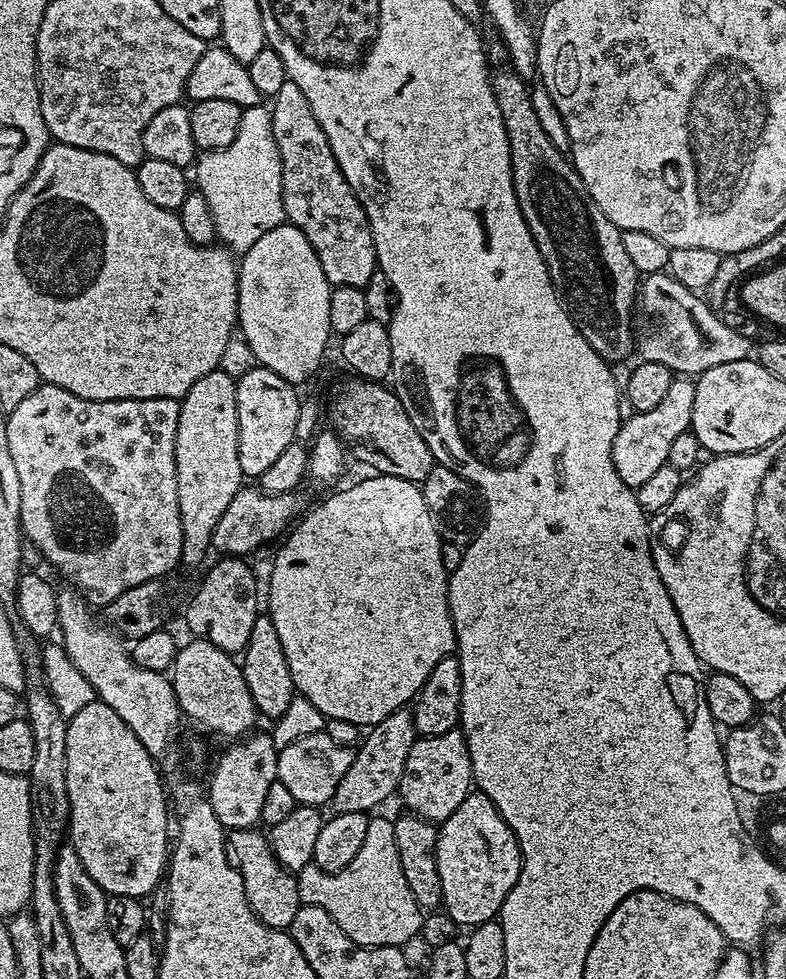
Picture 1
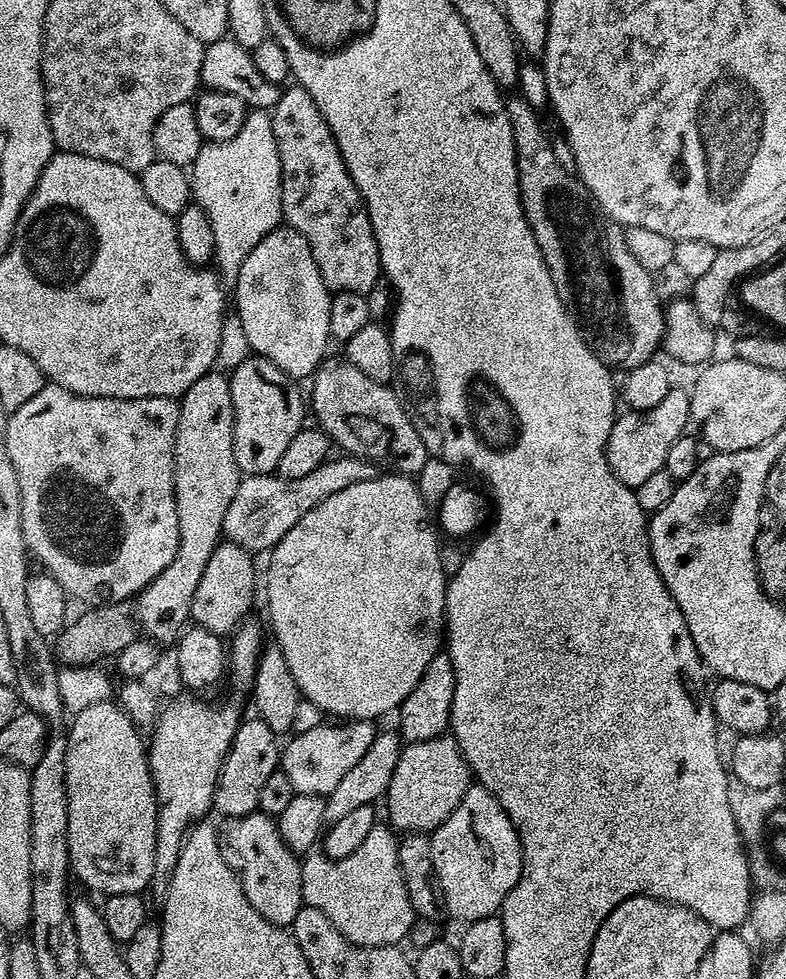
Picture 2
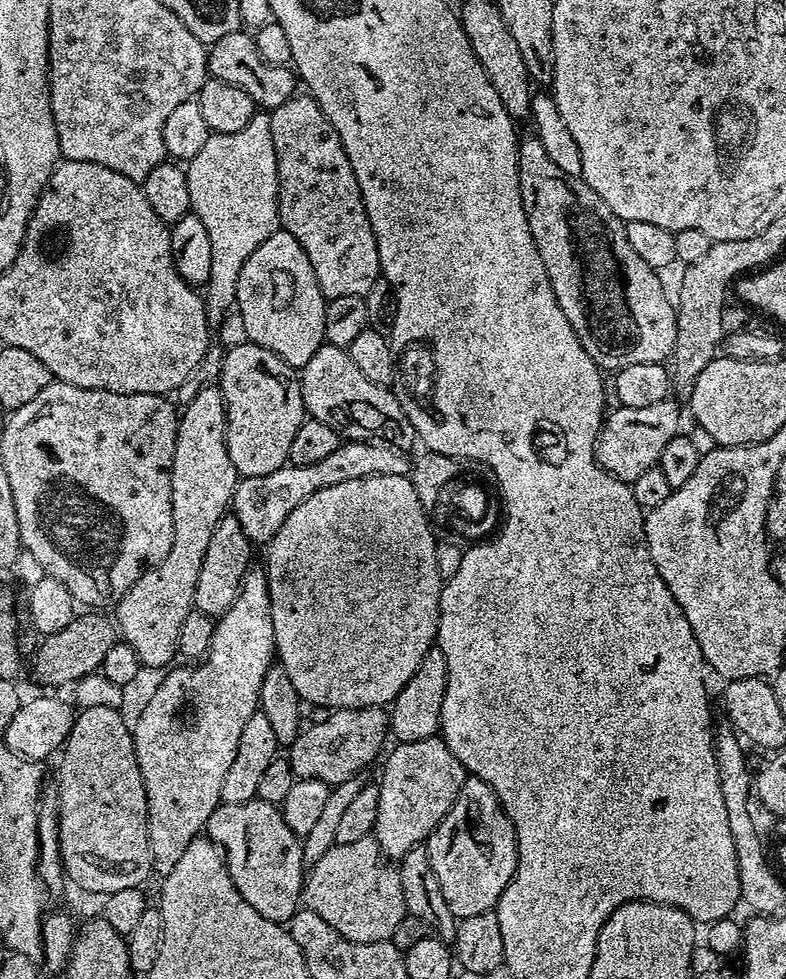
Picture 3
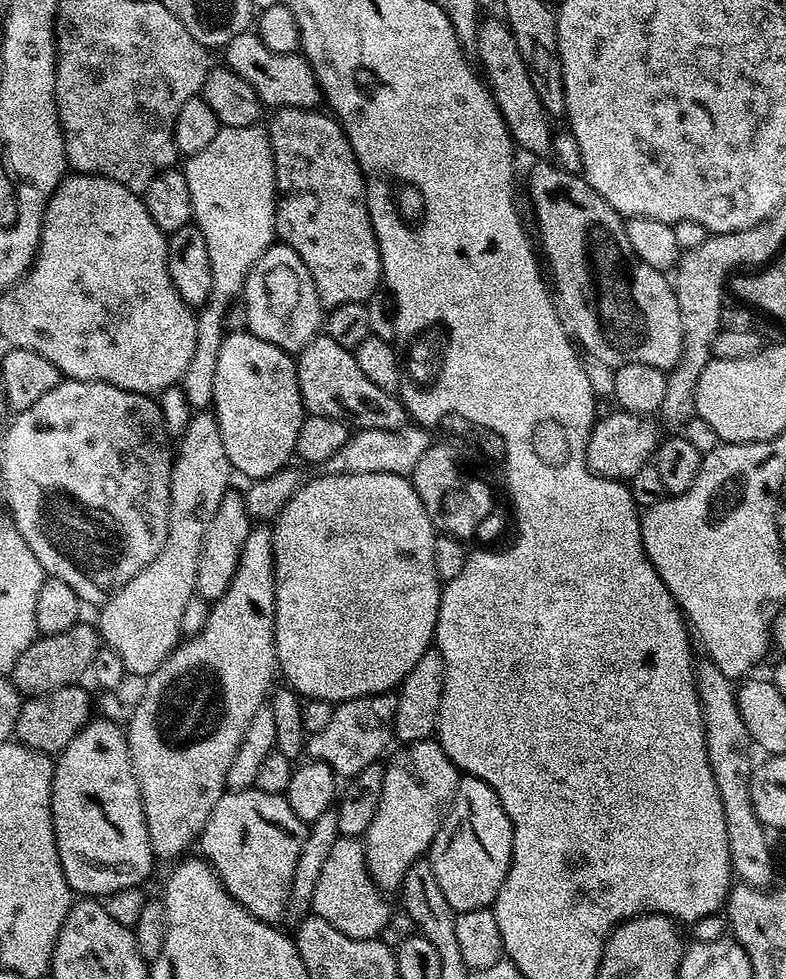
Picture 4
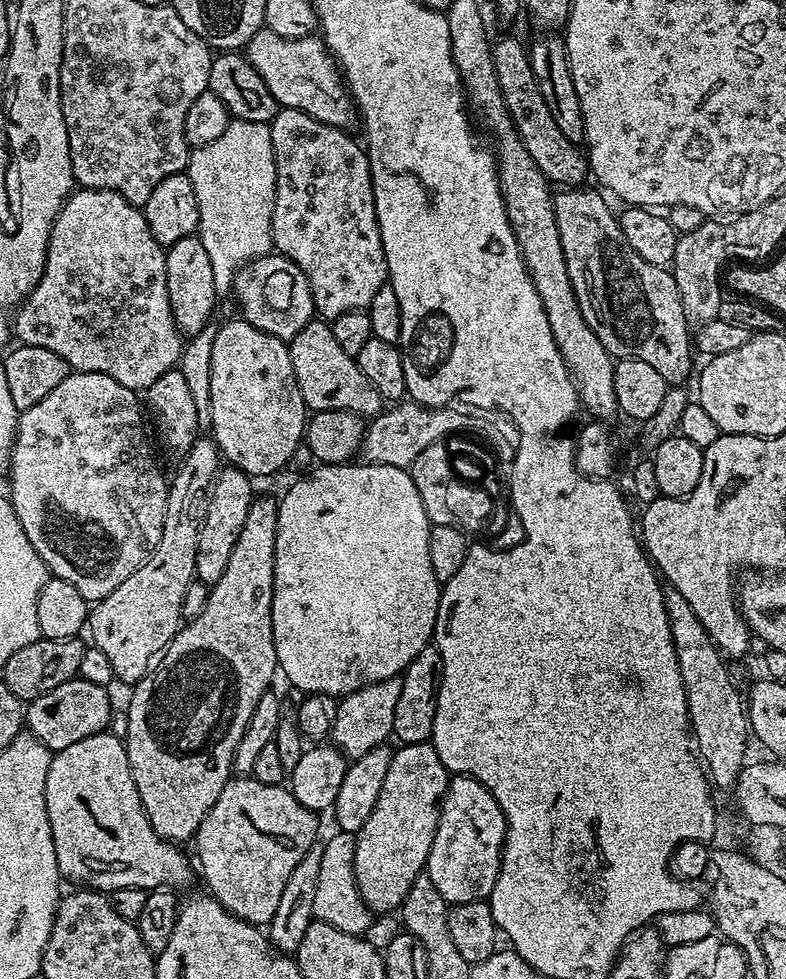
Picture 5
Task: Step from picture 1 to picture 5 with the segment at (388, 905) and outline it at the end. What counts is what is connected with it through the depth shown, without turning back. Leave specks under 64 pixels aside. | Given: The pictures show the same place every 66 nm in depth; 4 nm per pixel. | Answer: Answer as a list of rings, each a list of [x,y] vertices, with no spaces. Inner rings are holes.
[[[333,831],[333,836],[322,844],[322,867],[318,873],[318,887],[314,893],[314,917],[317,920],[334,926],[346,934],[364,936],[371,926],[374,914],[366,906],[354,878],[354,850],[356,838],[353,833]]]

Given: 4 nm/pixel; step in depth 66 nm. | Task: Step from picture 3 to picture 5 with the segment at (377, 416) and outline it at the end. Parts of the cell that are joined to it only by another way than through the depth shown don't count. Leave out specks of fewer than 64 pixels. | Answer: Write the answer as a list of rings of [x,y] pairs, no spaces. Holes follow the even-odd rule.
[[[313,318],[306,326],[302,326],[302,330],[298,330],[298,334],[294,334],[292,340],[287,341],[287,346],[305,409],[312,412],[353,412],[361,418],[380,415],[382,401],[378,390],[374,390],[374,382],[370,382],[366,374],[362,374],[362,370],[356,365],[355,356],[346,354],[346,350],[338,346],[329,321]]]

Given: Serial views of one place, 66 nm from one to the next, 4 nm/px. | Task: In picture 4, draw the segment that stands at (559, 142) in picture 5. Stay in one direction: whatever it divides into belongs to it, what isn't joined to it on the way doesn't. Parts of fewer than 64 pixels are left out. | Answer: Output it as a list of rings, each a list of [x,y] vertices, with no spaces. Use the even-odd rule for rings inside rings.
[[[481,19],[480,29],[476,32],[476,51],[480,56],[482,76],[486,81],[492,97],[496,100],[498,110],[512,136],[513,145],[517,149],[525,148],[533,152],[536,158],[544,158],[553,151],[553,121],[542,106],[542,98],[538,98],[534,86],[530,82],[530,70],[526,70],[526,62],[522,62],[522,53],[518,50],[518,42],[514,42],[514,34],[503,19]]]

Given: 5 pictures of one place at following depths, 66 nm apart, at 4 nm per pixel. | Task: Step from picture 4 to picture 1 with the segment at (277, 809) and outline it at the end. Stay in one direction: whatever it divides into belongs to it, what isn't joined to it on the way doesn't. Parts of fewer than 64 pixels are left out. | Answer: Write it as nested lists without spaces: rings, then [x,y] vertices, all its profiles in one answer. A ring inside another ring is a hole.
[[[256,828],[231,829],[226,836],[226,858],[230,866],[242,874],[246,902],[250,902],[250,910],[254,910],[256,917],[271,928],[291,929],[294,914],[298,914],[301,905],[296,878],[274,858],[267,835]]]

